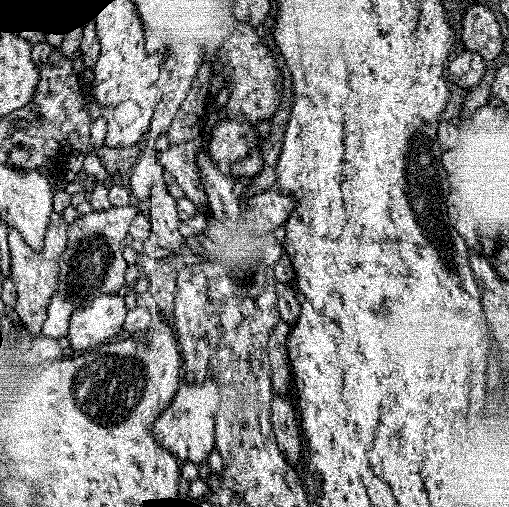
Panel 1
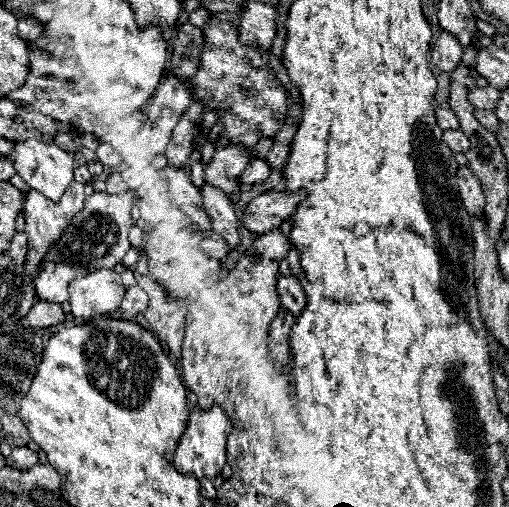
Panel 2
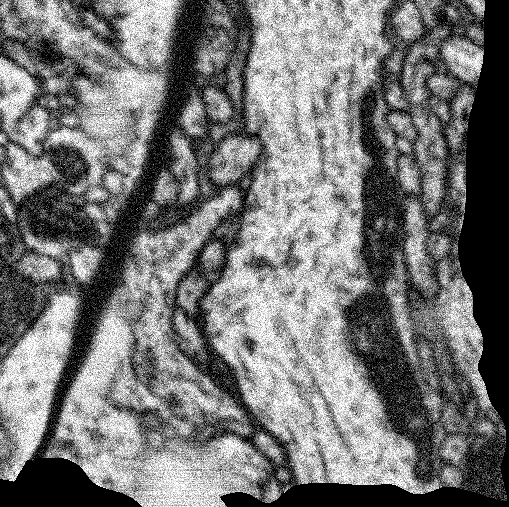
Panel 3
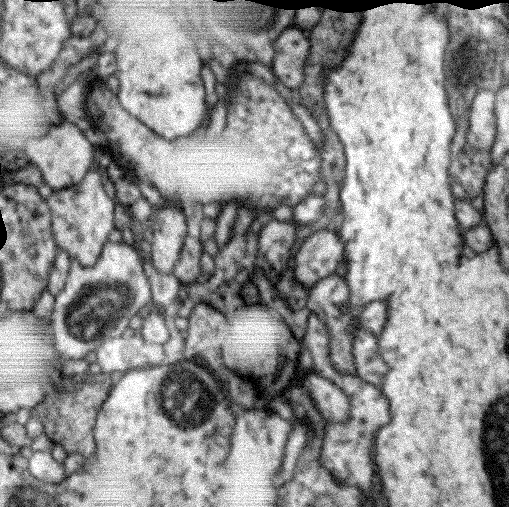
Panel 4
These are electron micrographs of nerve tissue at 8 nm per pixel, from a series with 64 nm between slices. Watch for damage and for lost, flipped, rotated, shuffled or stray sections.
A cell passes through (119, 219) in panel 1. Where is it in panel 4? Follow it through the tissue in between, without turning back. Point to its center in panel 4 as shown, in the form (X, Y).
(97, 307)

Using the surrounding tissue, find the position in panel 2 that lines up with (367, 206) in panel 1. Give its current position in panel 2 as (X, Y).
(379, 193)

